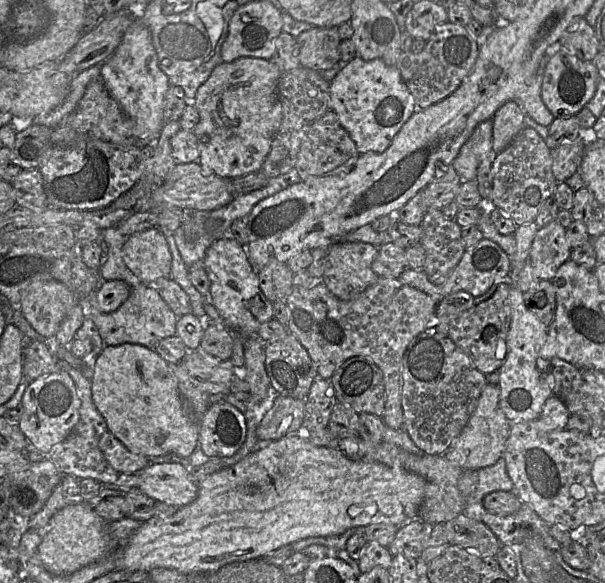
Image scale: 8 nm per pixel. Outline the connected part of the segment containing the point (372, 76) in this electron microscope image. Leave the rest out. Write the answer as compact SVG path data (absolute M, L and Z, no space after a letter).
M356 56L341 68L331 82L330 110L336 113L341 125L355 142L358 153L364 155L384 152L417 107L395 65L387 65L381 59L364 60Z

